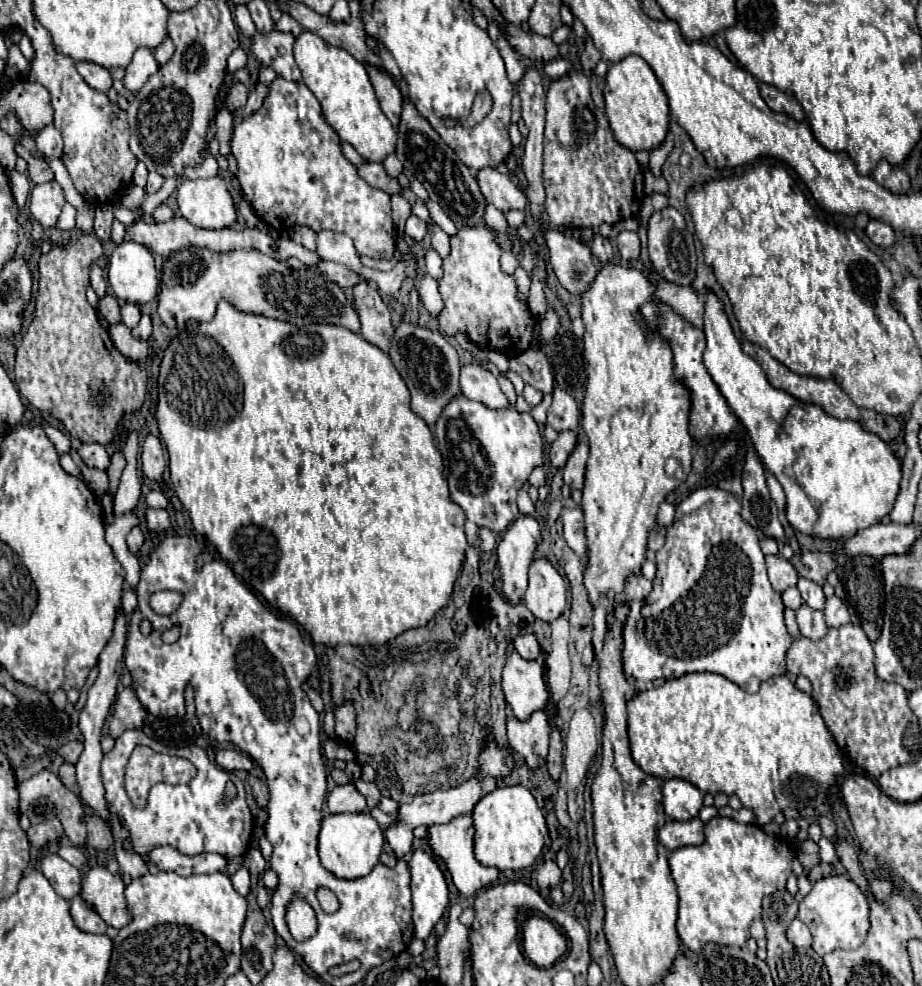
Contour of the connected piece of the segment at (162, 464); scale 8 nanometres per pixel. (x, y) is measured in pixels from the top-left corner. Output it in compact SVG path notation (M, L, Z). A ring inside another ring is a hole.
M148 434L142 446L142 472L150 480L160 480L164 468L166 468L166 460L164 460L160 438L154 434Z

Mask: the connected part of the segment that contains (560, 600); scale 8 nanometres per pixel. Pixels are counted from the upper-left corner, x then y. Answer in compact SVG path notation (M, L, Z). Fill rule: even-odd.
M536 558L530 564L528 590L524 594L524 600L526 608L530 608L530 612L544 622L554 622L564 612L566 586L562 576L548 560Z

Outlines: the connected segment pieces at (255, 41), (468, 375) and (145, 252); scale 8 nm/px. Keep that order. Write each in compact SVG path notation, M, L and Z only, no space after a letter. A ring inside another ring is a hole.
M276 28L270 32L256 32L250 38L252 56L262 66L270 66L286 80L300 80L302 76L292 56L292 44L294 44L294 34L280 32Z
M468 364L462 368L460 388L466 398L482 402L484 406L488 406L492 410L510 408L510 402L508 402L506 394L500 390L496 376L476 364Z
M132 240L118 244L108 258L108 284L120 300L132 304L150 302L158 294L152 252Z

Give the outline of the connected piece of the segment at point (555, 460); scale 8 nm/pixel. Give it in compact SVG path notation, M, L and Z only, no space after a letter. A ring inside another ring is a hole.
M562 432L554 444L550 444L550 462L556 468L564 468L568 456L578 444L578 434L576 432Z

